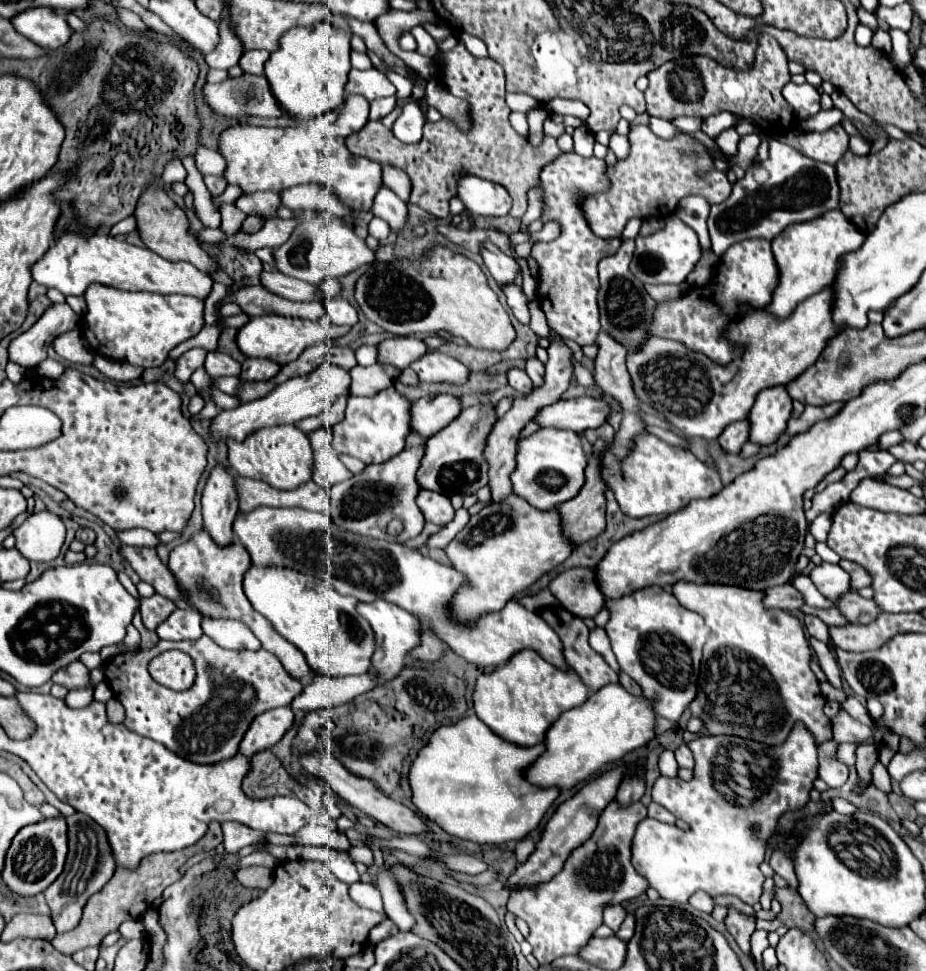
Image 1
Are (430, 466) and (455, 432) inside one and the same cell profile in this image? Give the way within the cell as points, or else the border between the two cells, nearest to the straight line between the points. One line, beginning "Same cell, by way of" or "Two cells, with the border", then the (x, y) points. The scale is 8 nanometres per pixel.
Same cell, by way of (442, 444)

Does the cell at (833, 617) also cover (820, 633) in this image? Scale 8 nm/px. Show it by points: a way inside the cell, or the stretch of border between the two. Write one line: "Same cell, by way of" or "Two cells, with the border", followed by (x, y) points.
Two cells, with the border (806, 616), (807, 614), (813, 614), (814, 616), (821, 618), (821, 620), (823, 620), (823, 622), (825, 622), (828, 625), (828, 627)

